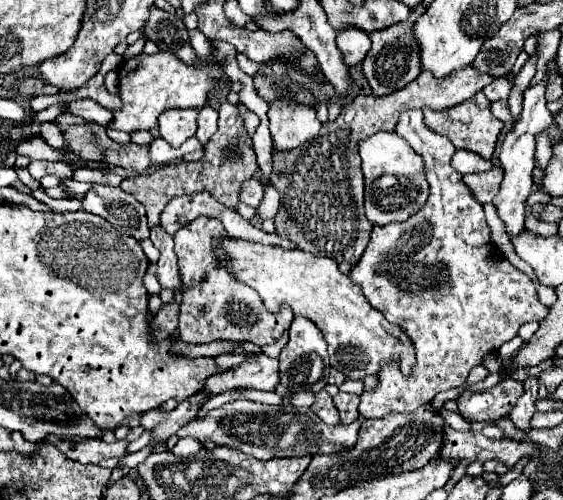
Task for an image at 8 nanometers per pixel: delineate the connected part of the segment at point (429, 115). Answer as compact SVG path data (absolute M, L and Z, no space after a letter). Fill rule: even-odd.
M479 91L475 97L455 105L455 107L449 107L449 109L443 109L443 111L433 111L429 107L423 109L425 113L425 121L427 121L427 127L439 135L445 135L457 149L467 149L467 151L473 151L473 153L479 153L481 157L485 159L491 159L493 151L495 151L495 143L497 143L497 137L503 129L503 123L491 115L489 111L489 99Z

